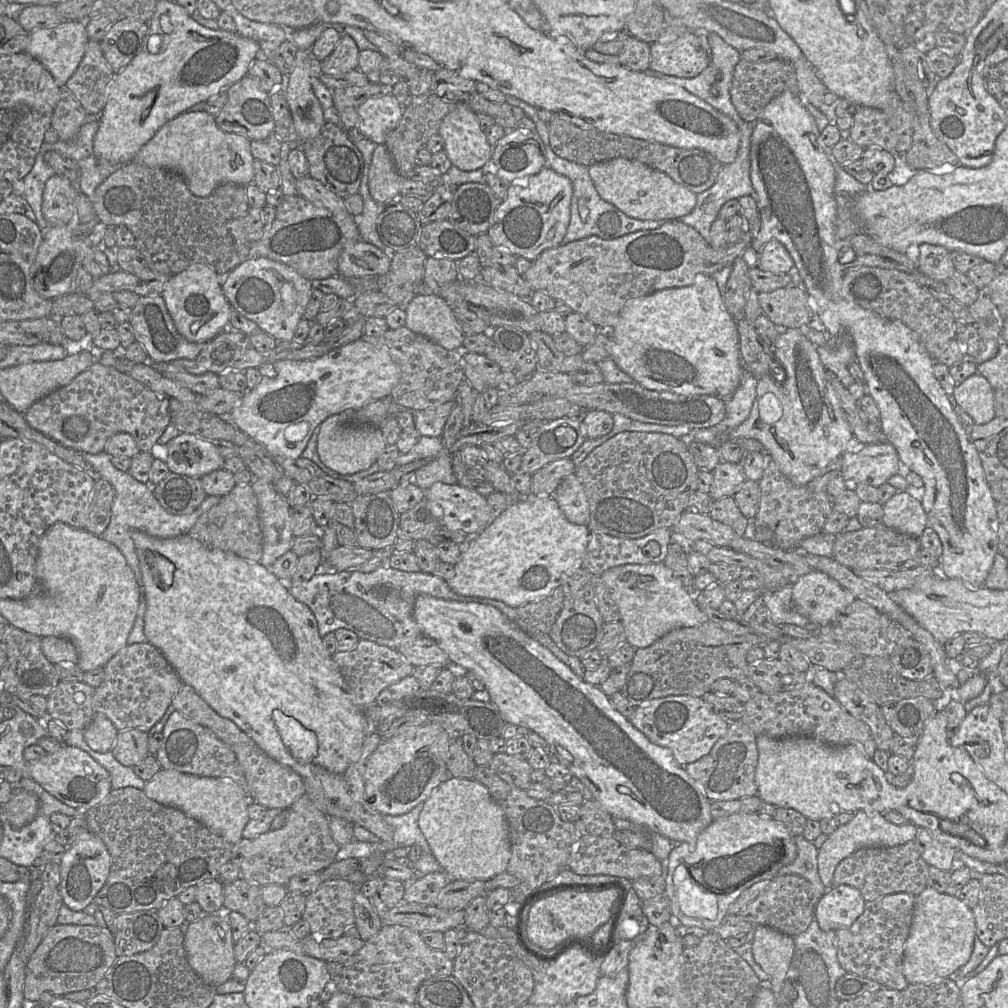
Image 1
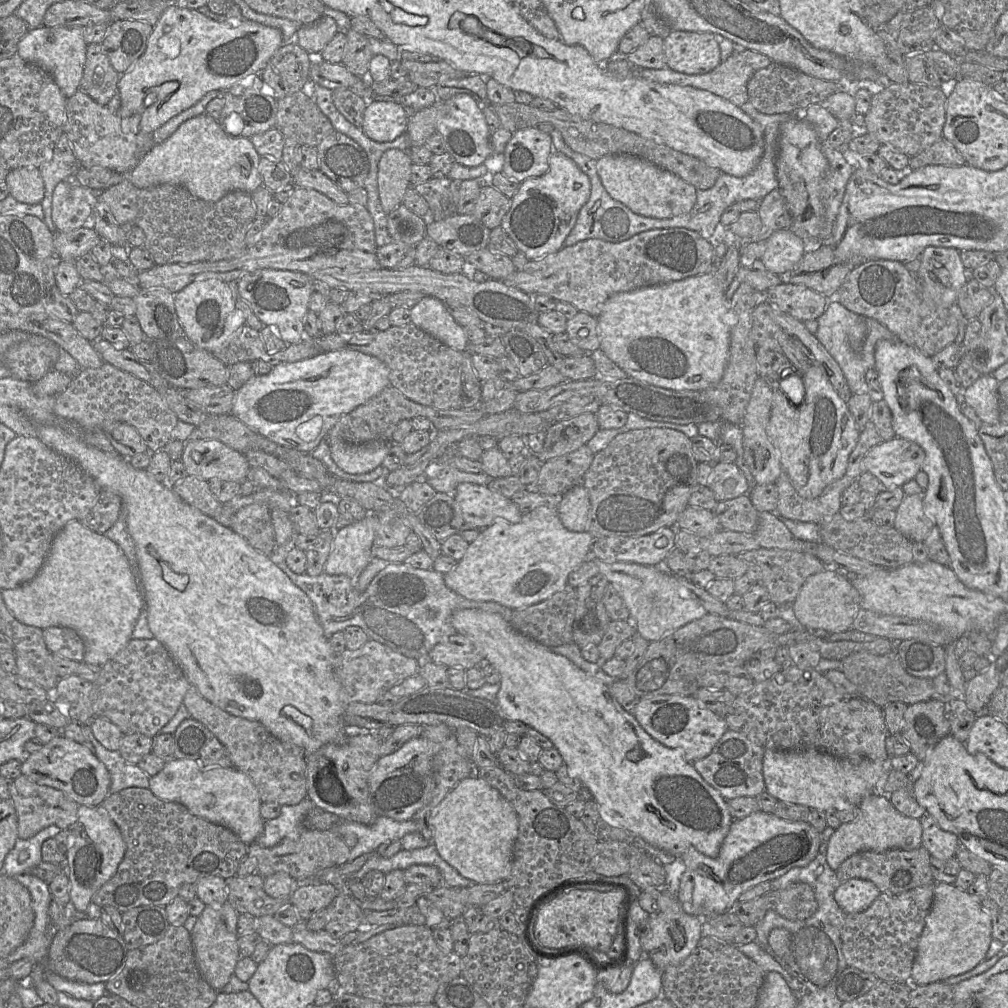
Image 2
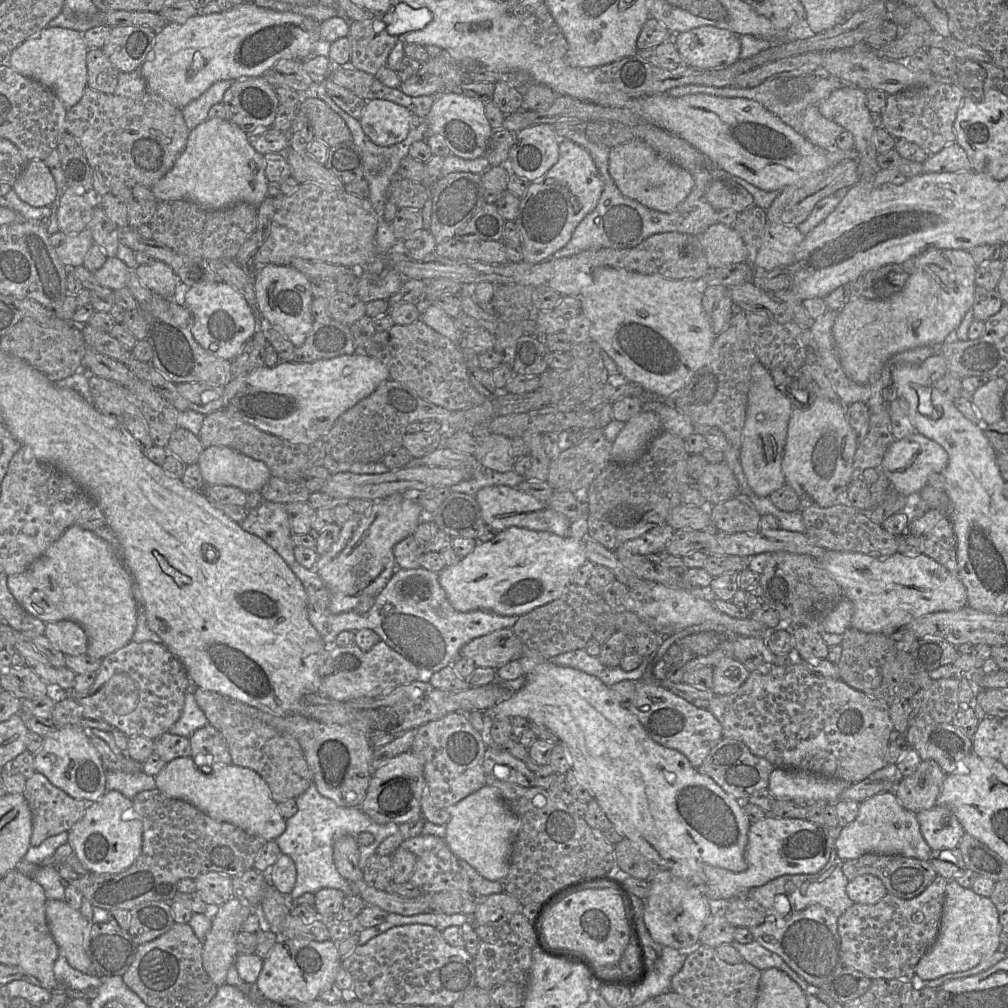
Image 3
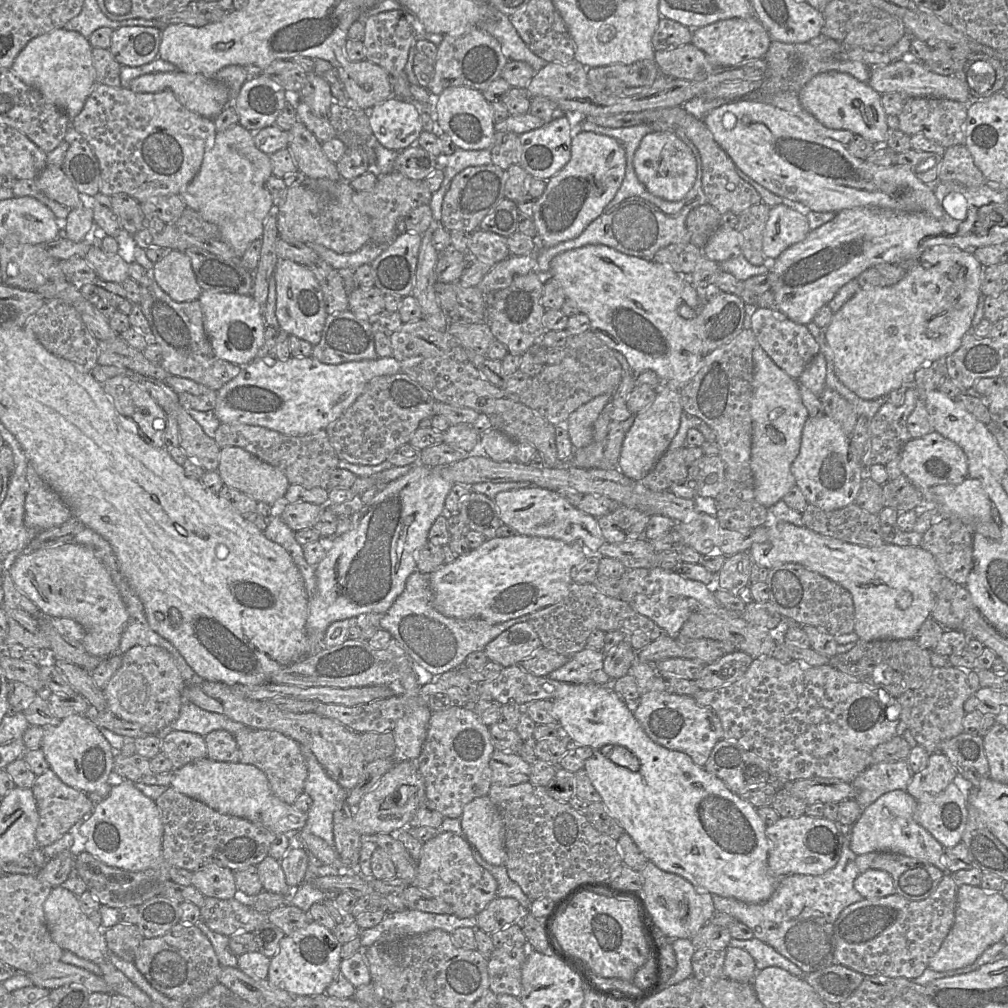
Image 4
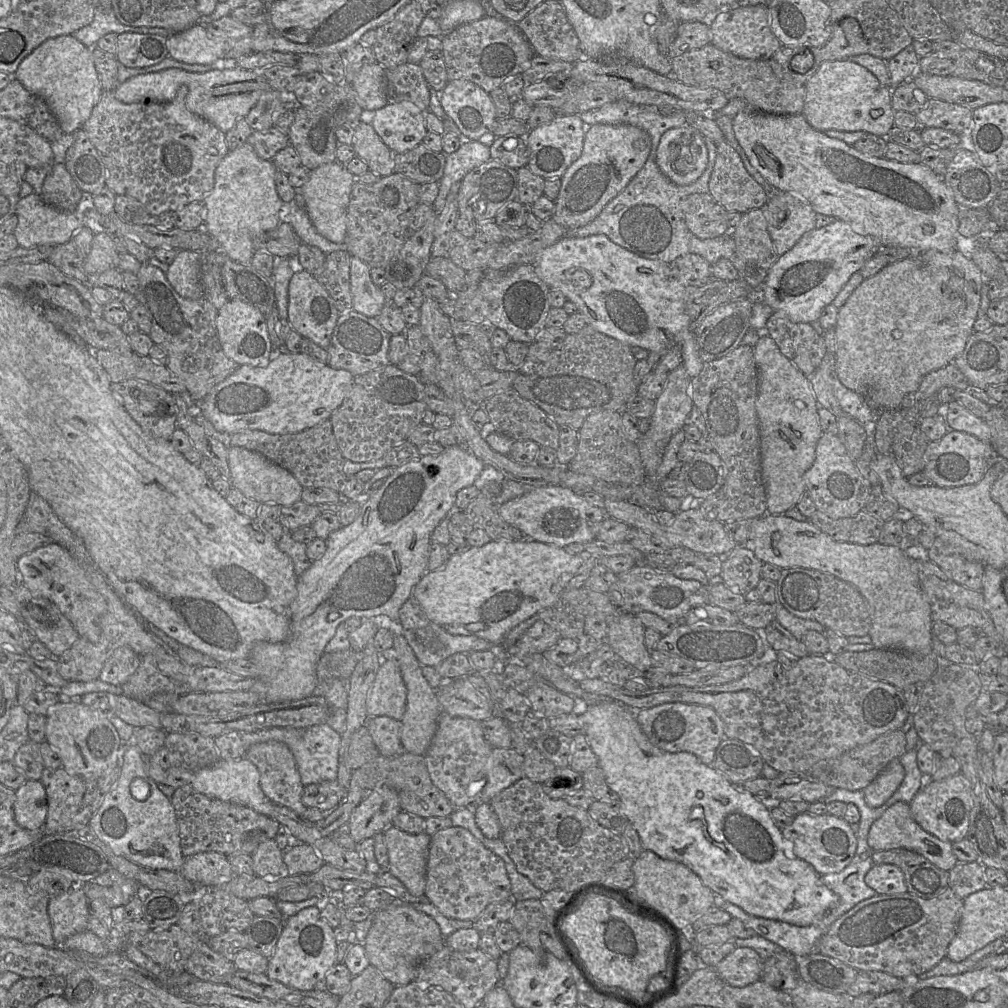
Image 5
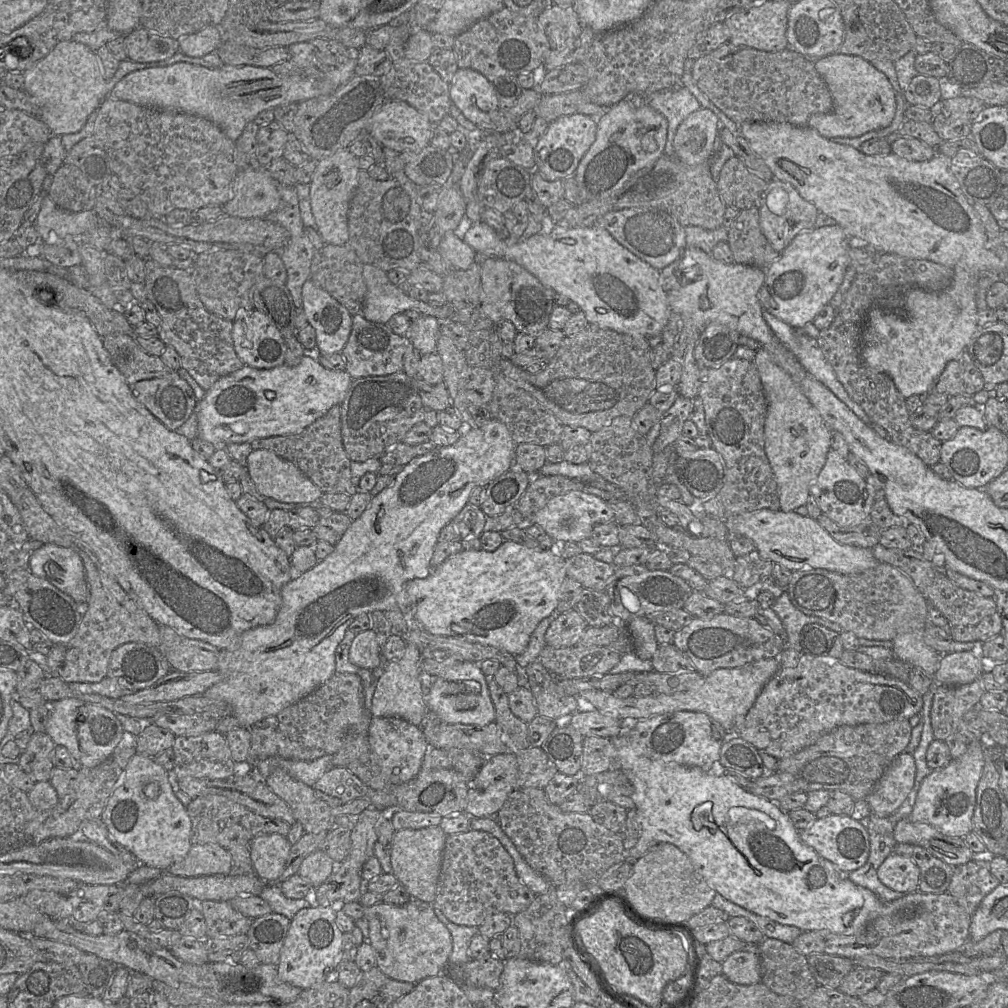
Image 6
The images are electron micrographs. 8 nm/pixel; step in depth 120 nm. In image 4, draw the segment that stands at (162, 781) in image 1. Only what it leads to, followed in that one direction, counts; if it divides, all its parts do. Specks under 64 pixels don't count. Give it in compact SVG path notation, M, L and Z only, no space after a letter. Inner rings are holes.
M198 759L174 770L170 787L221 814L245 818L274 834L296 833L307 821L306 812L296 809L293 804L284 803L273 794L266 775L252 764Z

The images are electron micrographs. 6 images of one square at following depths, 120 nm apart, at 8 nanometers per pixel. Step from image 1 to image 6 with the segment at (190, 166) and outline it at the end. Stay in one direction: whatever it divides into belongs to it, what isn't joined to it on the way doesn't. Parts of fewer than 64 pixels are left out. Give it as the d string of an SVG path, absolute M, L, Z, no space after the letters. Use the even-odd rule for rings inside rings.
M263 167L240 170L232 185L232 197L222 206L225 215L262 218L280 204L278 183Z

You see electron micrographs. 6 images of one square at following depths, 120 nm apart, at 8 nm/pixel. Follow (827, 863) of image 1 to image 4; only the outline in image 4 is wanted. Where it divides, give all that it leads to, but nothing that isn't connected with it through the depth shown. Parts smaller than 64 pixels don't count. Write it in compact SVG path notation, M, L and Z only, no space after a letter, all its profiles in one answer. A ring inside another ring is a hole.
M892 790L864 808L851 826L850 849L856 854L891 852L916 858L946 872L942 863L944 847L915 820L917 800L905 790Z

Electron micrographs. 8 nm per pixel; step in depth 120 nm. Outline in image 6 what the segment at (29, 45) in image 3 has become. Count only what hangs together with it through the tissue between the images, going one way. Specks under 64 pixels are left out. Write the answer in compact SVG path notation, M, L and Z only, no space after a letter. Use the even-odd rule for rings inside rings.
M67 40L58 43L48 55L23 72L24 91L35 105L35 116L52 132L53 136L74 134L86 124L89 116L108 97L107 81L103 76L96 52L88 46Z

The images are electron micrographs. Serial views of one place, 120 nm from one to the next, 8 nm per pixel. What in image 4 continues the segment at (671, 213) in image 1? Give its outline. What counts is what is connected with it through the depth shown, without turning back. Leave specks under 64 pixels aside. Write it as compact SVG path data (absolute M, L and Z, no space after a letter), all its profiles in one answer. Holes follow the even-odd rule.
M666 131L652 132L642 138L633 158L633 167L646 189L667 201L683 199L697 177L697 163L692 150L675 134Z

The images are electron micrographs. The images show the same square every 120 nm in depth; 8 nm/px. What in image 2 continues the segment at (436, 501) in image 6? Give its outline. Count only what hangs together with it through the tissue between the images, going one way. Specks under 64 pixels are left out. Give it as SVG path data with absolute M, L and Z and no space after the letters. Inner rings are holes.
M368 513L362 520L335 531L324 572L358 577L372 559L371 549L378 524L377 516Z

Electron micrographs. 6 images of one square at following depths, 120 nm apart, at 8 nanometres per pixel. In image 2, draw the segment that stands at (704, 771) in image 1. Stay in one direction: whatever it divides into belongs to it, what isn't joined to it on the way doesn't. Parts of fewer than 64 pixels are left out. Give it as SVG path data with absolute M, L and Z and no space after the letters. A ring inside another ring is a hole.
M727 729L706 757L692 763L703 779L729 801L733 798L756 797L765 790L763 756L765 749L741 732Z

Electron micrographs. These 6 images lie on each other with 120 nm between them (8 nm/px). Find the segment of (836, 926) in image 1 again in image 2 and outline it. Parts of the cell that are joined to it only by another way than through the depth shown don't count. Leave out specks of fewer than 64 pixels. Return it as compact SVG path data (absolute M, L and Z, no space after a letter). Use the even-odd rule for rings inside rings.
M852 878L838 886L834 899L846 914L852 914L866 910L880 893L872 881Z

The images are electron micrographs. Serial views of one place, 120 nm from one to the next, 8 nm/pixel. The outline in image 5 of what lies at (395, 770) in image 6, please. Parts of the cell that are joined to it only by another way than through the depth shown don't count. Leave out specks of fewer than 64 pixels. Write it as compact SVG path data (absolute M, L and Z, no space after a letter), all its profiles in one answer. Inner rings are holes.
M388 716L368 718L365 726L372 736L379 755L396 757L406 753L401 743L401 721Z

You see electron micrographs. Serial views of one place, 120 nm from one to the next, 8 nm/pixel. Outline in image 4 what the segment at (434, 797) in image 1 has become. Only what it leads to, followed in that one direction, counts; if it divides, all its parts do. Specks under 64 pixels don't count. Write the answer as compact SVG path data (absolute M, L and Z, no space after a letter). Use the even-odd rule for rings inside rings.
M489 796L465 805L460 817L463 836L489 864L506 867L505 827Z

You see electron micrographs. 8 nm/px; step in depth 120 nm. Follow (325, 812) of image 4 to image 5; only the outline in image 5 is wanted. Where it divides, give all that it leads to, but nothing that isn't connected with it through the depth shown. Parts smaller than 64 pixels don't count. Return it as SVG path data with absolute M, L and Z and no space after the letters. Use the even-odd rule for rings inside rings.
M328 724L302 729L270 728L254 733L237 732L247 748L255 743L267 741L277 741L286 744L294 755L304 787L323 781L336 781L337 779L341 735Z

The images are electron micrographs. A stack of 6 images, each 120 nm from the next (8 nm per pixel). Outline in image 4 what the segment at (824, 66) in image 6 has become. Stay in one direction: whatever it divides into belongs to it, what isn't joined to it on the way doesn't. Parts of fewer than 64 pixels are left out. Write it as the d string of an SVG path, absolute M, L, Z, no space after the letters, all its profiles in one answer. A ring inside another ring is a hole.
M828 71L814 76L797 96L803 108L827 128L849 130L876 145L885 143L889 129L887 114L881 103L881 94L867 82L861 82L847 73Z

